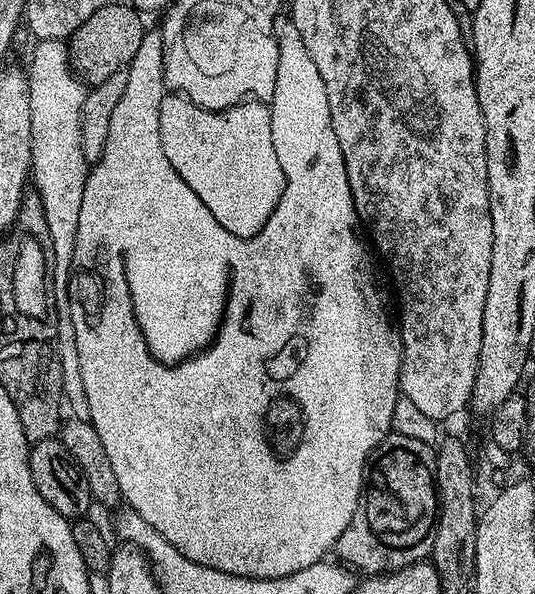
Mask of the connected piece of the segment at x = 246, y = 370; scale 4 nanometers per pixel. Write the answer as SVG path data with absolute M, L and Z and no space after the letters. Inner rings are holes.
M279 16L274 21L274 35L278 41L278 67L276 68L276 92L268 103L271 114L272 143L276 148L277 159L286 177L286 187L279 203L272 208L271 216L263 219L263 226L251 234L237 234L230 230L229 226L223 226L222 222L213 215L212 209L205 205L205 199L201 198L198 191L190 188L184 181L177 169L167 165L164 149L160 142L160 104L163 97L168 93L166 85L166 73L164 72L164 44L162 32L158 28L147 29L146 34L140 40L140 48L128 67L130 79L128 88L124 88L124 96L120 104L116 104L116 112L112 112L112 124L108 124L108 144L104 144L104 152L99 162L89 167L84 184L84 200L80 200L80 224L76 228L76 248L70 265L70 279L68 280L68 300L70 301L69 315L72 320L72 328L76 336L76 356L80 356L80 380L84 384L84 396L88 396L88 412L90 421L100 435L100 444L104 444L104 452L108 460L112 460L112 472L116 472L116 484L120 484L120 492L125 505L130 505L135 515L142 518L168 544L172 544L188 560L196 560L196 564L204 564L204 568L216 568L216 572L224 572L232 576L244 576L245 578L279 578L280 576L292 576L292 572L300 572L300 568L312 568L312 564L323 561L333 551L336 540L348 528L352 516L358 507L358 499L361 498L364 489L364 475L375 448L384 442L387 434L391 433L392 408L396 408L396 400L400 396L400 368L402 367L402 331L399 323L390 315L392 310L392 298L386 295L382 287L382 278L378 275L379 263L373 249L364 241L363 235L357 234L360 230L358 213L352 200L352 188L348 184L348 172L344 168L344 152L340 152L340 140L336 140L336 132L332 129L332 116L328 112L328 92L324 92L324 80L320 80L320 72L316 64L312 64L312 56L304 48L304 40L300 40L300 31L296 29L293 18Z

